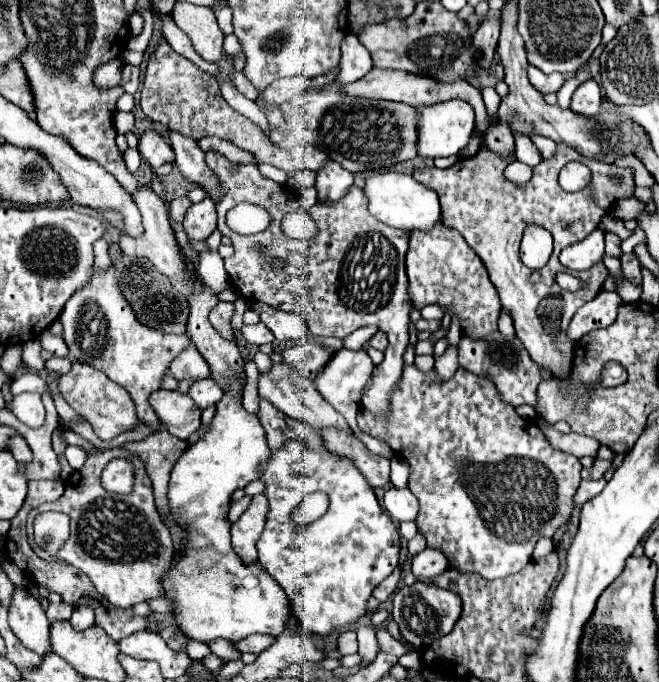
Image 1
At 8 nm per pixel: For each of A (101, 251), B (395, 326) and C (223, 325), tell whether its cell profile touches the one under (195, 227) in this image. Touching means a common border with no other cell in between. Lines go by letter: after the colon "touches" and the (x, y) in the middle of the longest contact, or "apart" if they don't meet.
A: apart
B: touches (216, 215)
C: apart

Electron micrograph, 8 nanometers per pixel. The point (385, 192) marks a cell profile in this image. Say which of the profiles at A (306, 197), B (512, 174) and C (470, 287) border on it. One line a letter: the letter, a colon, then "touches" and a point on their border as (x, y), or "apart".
A: apart
B: apart
C: touches (424, 229)

